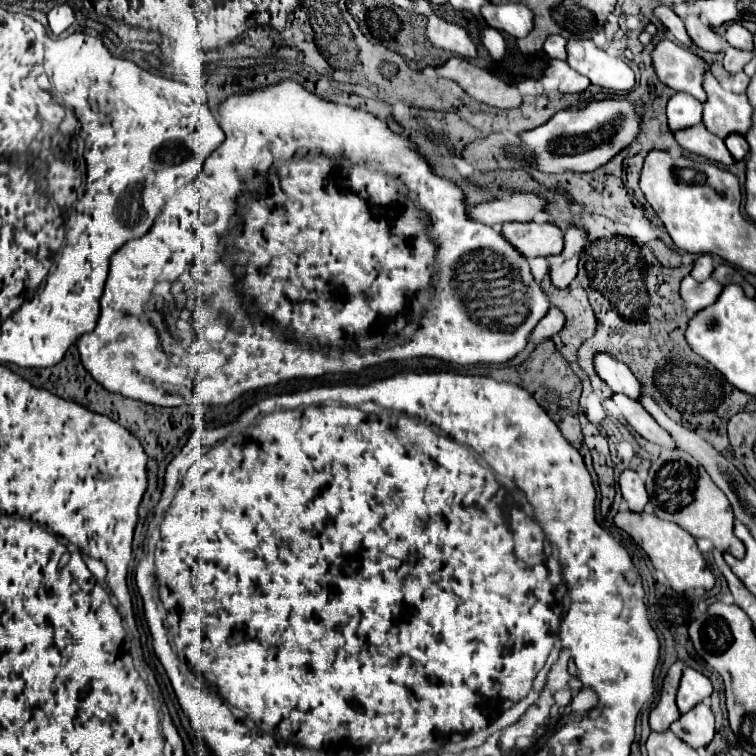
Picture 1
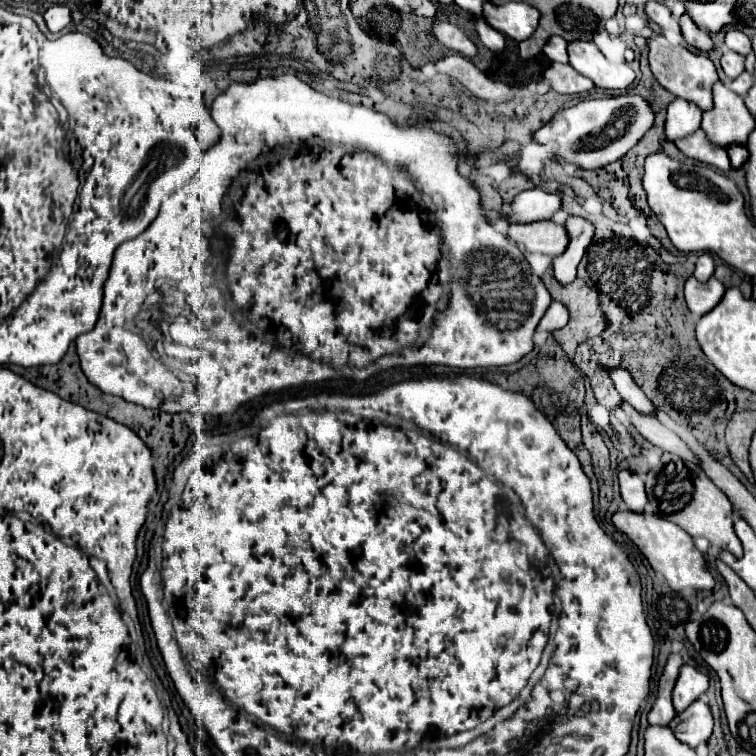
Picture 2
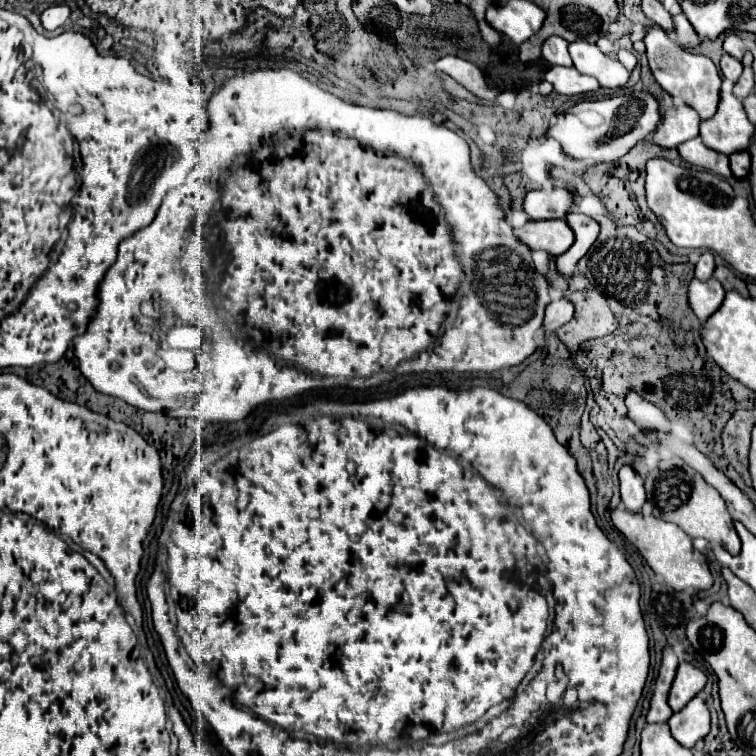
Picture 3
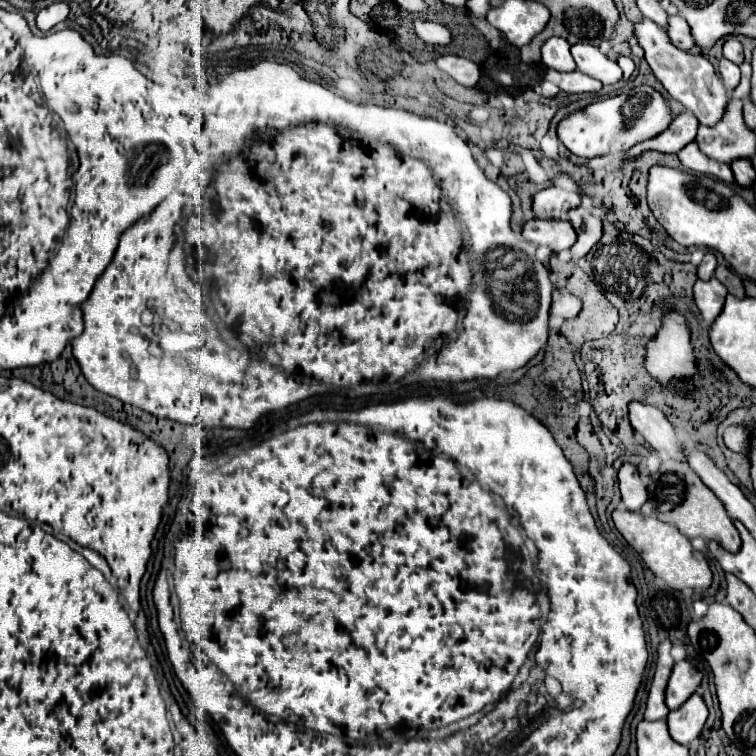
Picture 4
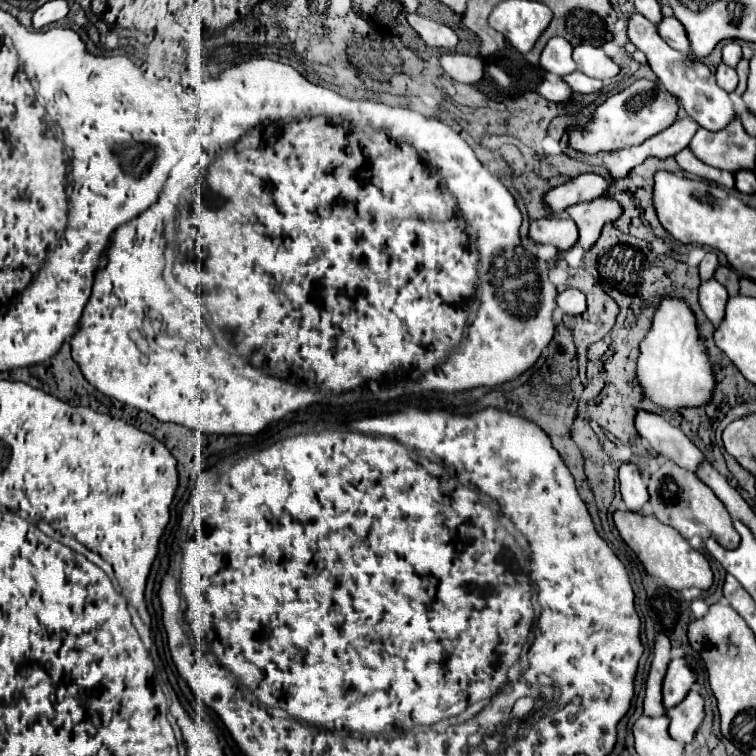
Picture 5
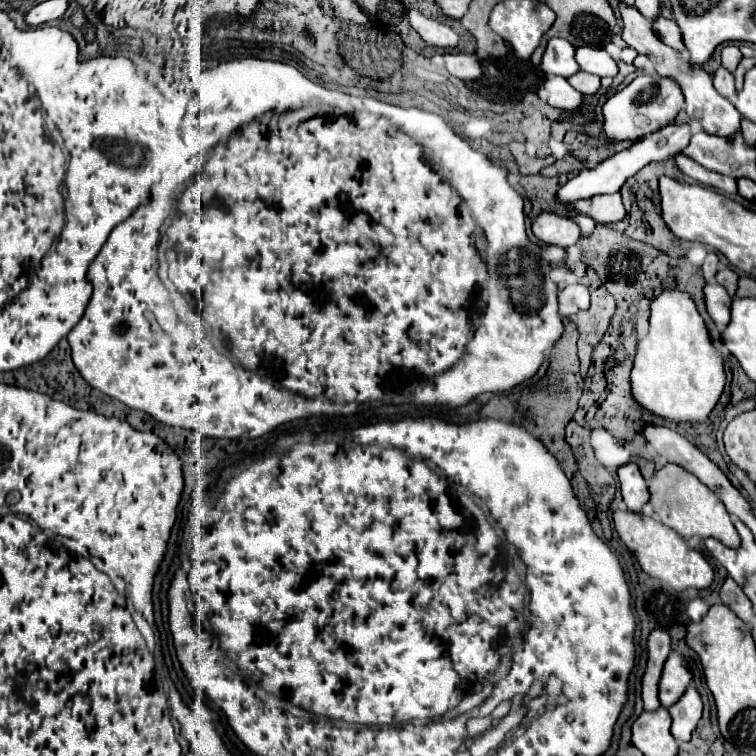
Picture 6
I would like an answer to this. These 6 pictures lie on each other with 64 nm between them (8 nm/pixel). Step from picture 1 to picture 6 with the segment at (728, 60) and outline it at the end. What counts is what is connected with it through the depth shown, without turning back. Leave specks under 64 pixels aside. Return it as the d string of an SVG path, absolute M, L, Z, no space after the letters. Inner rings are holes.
M720 66L714 74L714 86L716 90L726 96L726 98L732 98L736 94L736 88L734 88L734 74L728 72L724 66Z

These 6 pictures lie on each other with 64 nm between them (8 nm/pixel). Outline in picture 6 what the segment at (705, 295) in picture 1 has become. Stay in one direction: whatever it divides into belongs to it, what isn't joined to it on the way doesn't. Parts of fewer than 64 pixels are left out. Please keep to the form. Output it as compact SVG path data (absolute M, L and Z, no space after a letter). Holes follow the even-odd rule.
M706 284L704 286L704 304L706 304L706 312L714 320L716 328L724 330L726 324L730 322L730 304L732 304L732 298L728 296L726 288L716 286L716 284Z

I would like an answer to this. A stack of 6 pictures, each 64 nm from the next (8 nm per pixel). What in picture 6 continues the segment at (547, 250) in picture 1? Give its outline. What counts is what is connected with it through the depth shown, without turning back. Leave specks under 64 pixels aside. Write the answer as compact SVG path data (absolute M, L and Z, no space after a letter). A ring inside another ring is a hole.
M552 212L540 214L532 222L534 236L544 244L556 244L560 248L570 248L580 240L580 228L572 218L556 216Z

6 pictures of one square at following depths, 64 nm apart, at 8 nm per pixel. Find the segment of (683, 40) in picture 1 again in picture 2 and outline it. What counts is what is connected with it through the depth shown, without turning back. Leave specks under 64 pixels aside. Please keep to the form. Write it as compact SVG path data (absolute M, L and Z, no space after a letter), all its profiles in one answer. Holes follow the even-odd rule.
M648 2L646 4L646 14L664 30L664 36L674 38L678 42L682 42L682 32L680 32L680 24L678 20L672 16L672 12L660 4L660 2Z

